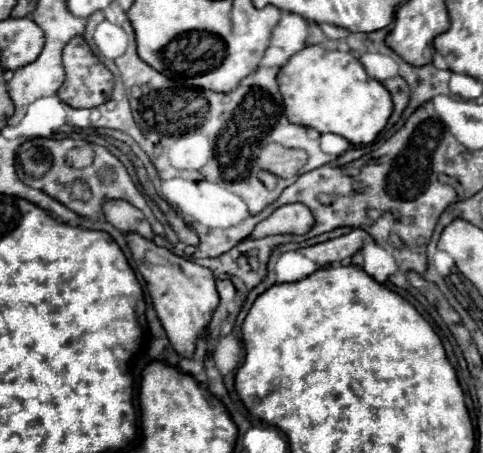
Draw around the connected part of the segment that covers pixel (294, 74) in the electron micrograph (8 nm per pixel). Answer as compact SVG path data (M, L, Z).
M306 46L280 70L278 84L290 122L316 128L322 134L338 134L356 146L372 144L392 114L390 92L382 82L372 80L364 72L364 66L352 52L330 52L322 46Z

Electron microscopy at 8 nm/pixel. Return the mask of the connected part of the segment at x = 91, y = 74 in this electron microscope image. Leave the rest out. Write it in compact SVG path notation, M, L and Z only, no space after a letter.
M84 36L72 38L64 46L64 68L66 68L66 80L62 88L58 90L58 98L66 102L72 108L94 108L110 100L112 88L114 88L114 76L112 72L98 60L98 56L92 52L92 48L86 44Z

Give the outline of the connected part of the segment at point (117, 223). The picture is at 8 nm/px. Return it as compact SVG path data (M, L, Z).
M110 198L110 200L104 200L102 210L104 210L106 220L108 220L114 228L118 228L120 232L130 232L130 230L132 230L132 232L142 234L142 236L148 238L148 240L154 238L154 232L152 232L148 220L146 220L144 214L142 214L136 206L132 206L130 202L126 202L126 200L112 200L112 198Z

